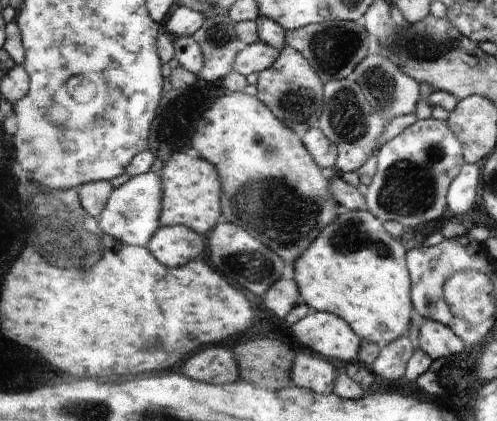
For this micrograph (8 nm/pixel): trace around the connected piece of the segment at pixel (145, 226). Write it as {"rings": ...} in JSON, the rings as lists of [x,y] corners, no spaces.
{"rings":[[[150,171],[132,177],[126,184],[114,190],[99,225],[105,233],[126,244],[148,247],[156,232],[162,227],[164,198],[165,184],[162,176]]]}

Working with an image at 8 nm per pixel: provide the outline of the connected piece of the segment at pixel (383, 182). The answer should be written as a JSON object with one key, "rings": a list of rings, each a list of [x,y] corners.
{"rings":[[[416,119],[404,132],[383,141],[379,149],[377,171],[364,196],[365,209],[380,222],[400,222],[405,230],[440,218],[446,212],[446,190],[466,164],[463,143],[452,134],[448,121]]]}

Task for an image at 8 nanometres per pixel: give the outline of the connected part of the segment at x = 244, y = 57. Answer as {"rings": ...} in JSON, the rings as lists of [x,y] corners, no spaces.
{"rings":[[[258,40],[255,43],[245,45],[244,50],[240,50],[234,69],[245,77],[252,72],[254,74],[262,72],[274,64],[278,54],[279,50]]]}

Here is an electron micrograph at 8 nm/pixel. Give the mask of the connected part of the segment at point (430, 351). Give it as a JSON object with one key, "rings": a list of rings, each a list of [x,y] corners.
{"rings":[[[425,319],[419,327],[418,346],[433,360],[458,354],[465,347],[455,331],[430,319]]]}

